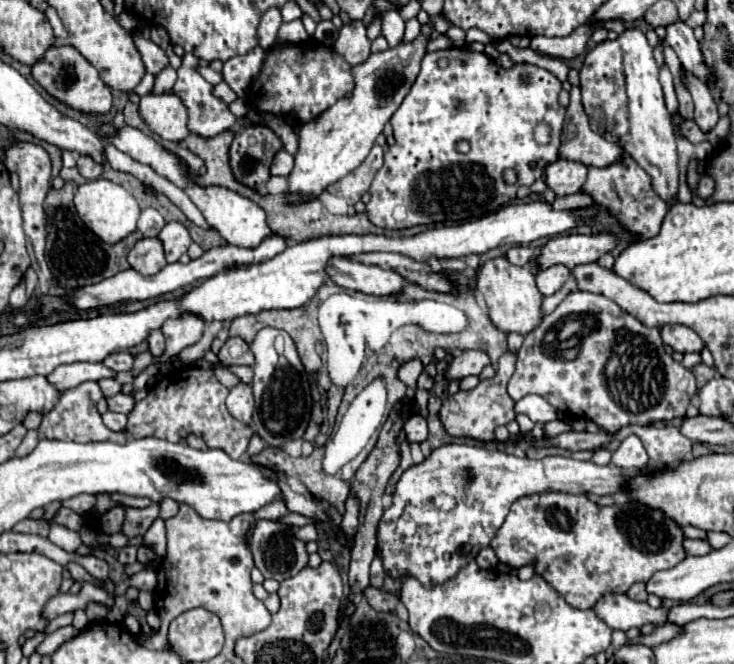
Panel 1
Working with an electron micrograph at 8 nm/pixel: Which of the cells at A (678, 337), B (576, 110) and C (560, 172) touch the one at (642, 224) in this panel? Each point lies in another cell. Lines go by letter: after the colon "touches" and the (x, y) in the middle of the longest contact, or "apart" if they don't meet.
A: apart
B: touches (608, 165)
C: touches (586, 178)

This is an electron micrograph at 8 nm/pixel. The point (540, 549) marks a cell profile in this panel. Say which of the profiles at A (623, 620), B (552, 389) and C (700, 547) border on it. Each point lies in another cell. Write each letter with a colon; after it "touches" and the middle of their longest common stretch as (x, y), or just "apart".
A: touches (607, 593)
B: apart
C: touches (683, 547)

